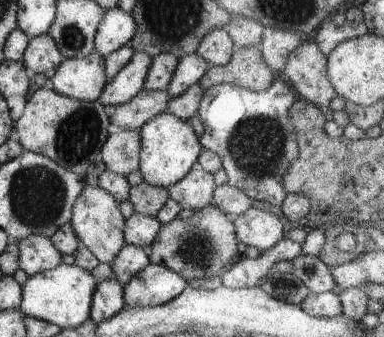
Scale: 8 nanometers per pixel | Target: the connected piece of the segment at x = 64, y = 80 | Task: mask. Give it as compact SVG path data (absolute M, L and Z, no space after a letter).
M96 51L82 58L67 58L56 67L51 78L53 90L61 95L84 102L99 99L109 81L104 57Z

